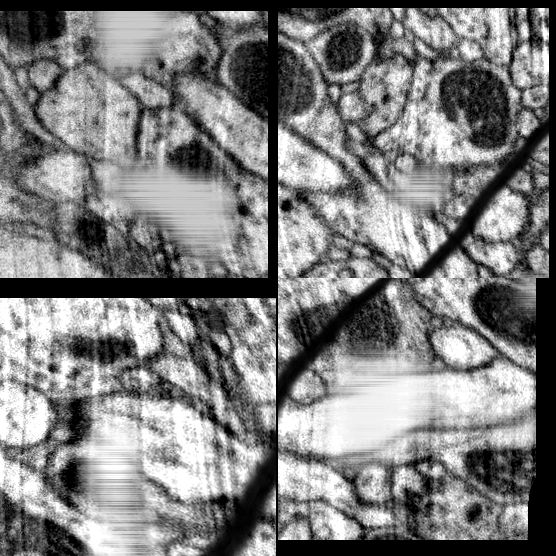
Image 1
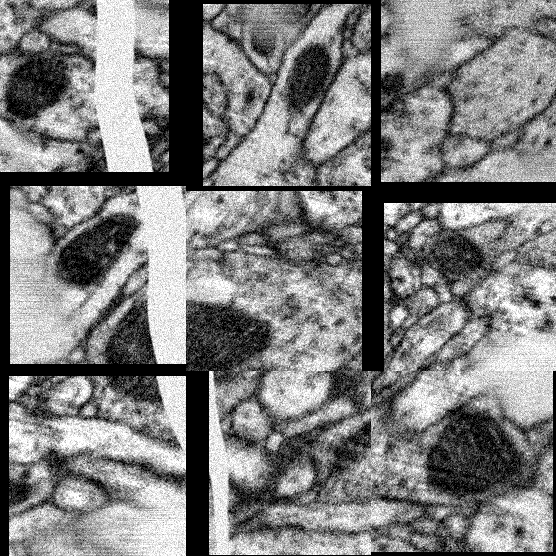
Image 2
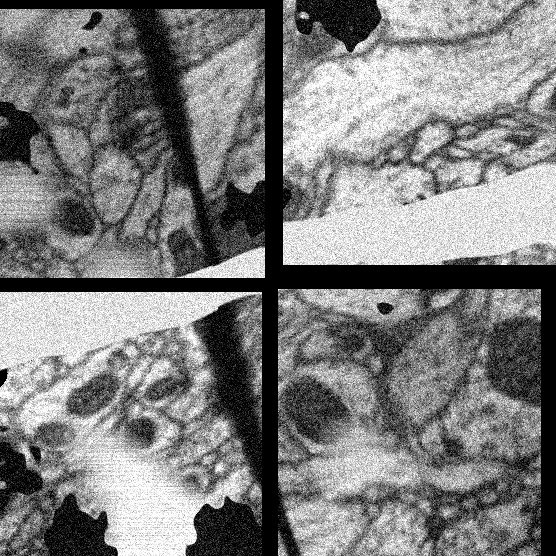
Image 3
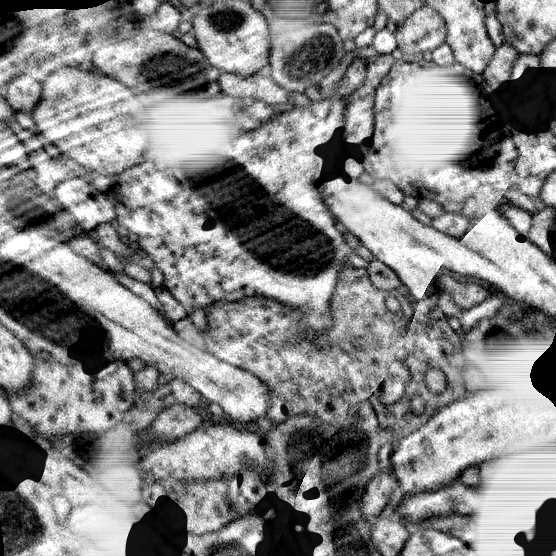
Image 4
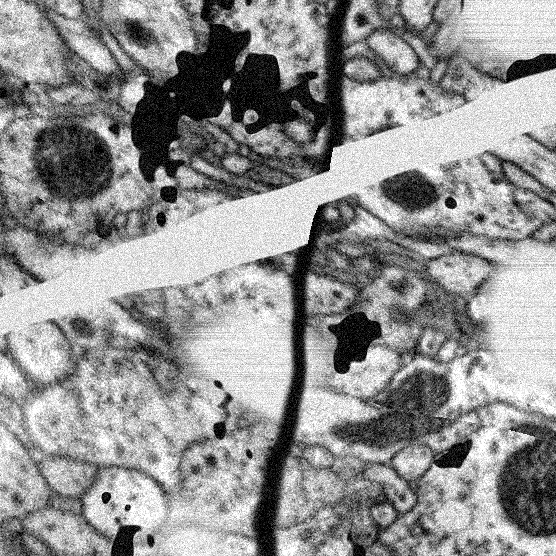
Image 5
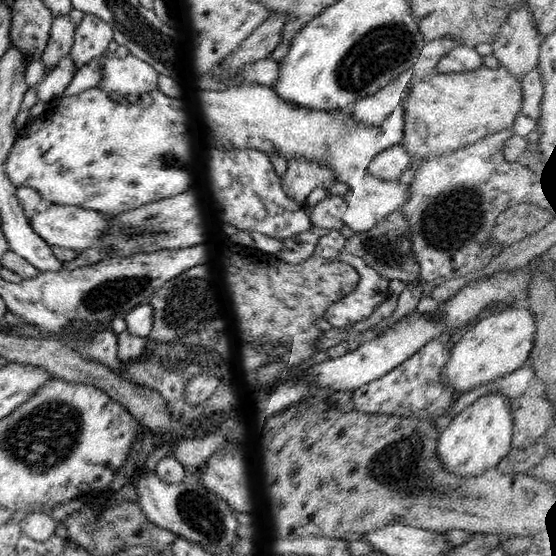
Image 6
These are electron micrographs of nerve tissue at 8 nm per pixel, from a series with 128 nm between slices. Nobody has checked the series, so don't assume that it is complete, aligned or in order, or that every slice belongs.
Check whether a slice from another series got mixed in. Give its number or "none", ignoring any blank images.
3

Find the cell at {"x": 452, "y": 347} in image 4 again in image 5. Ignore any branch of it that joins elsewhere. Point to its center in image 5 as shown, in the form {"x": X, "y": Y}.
{"x": 387, "y": 318}

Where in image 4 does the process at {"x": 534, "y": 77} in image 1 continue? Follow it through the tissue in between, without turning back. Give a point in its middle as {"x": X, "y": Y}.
{"x": 498, "y": 74}

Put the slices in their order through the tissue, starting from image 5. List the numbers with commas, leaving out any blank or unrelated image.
5, 6, 2, 1, 4

